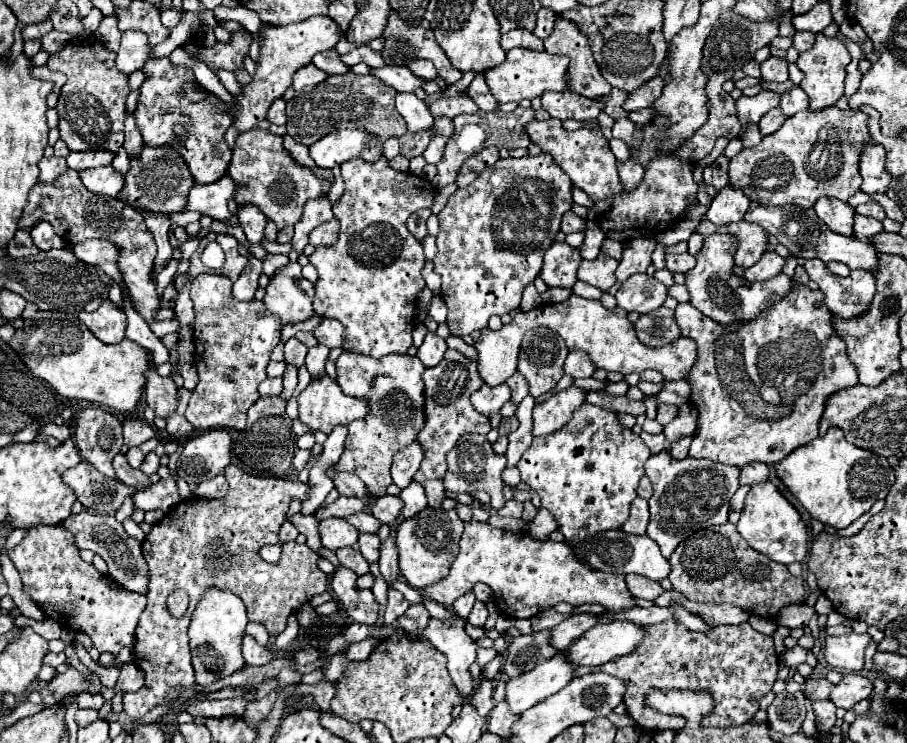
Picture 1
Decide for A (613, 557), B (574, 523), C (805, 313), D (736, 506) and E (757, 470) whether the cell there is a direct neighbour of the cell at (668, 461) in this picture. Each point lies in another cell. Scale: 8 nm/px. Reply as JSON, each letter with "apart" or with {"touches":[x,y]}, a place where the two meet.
{"A":{"touches":[657,546]},"B":{"touches":[643,464]},"C":{"touches":[715,461]},"D":{"touches":[729,503]},"E":{"touches":[738,476]}}

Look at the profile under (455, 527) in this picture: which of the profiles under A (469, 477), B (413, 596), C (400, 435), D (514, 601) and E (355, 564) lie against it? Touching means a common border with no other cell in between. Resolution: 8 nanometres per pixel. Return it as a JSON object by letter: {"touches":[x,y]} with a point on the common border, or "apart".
{"A":"apart","B":{"touches":[410,584]},"C":"apart","D":{"touches":[453,561]},"E":"apart"}

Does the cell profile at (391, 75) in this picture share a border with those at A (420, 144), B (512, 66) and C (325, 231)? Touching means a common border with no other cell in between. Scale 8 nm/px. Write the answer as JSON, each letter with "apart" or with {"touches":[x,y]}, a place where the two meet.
{"A":"apart","B":"apart","C":"apart"}

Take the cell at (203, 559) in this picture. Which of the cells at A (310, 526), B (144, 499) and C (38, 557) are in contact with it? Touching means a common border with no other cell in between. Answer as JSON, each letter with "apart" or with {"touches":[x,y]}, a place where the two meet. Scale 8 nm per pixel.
{"A":{"touches":[310,548]},"B":{"touches":[174,506]},"C":{"touches":[138,620]}}

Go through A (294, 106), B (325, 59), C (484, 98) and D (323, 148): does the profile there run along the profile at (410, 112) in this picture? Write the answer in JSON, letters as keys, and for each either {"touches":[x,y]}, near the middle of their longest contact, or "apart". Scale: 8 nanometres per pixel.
{"A":{"touches":[399,112]},"B":"apart","C":"apart","D":"apart"}

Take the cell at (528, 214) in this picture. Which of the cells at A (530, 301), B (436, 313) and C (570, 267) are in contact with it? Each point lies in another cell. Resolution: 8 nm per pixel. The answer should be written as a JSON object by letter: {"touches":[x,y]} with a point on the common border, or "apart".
{"A":{"touches":[522,293]},"B":{"touches":[446,307]},"C":{"touches":[543,257]}}

